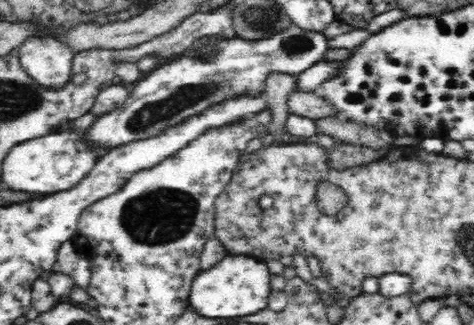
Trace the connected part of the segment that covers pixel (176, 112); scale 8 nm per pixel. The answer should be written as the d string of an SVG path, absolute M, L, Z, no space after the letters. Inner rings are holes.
M294 24L270 37L256 40L228 36L218 40L216 46L210 57L185 53L169 59L170 62L162 61L162 66L156 66L149 75L136 81L124 104L98 117L83 133L81 142L84 142L85 150L96 151L100 158L111 148L158 136L165 128L200 114L223 100L261 97L268 74L282 72L298 76L312 64L323 61L325 53L330 50L326 35Z

